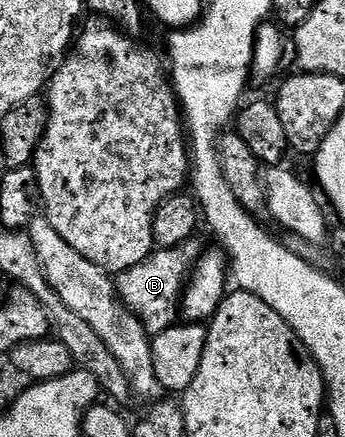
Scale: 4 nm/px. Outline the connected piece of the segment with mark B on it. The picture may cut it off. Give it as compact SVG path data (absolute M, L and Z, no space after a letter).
M190 238L170 248L157 248L143 262L116 273L115 283L121 303L137 315L150 337L163 334L163 330L178 323L182 292L202 253L203 246L197 238Z

